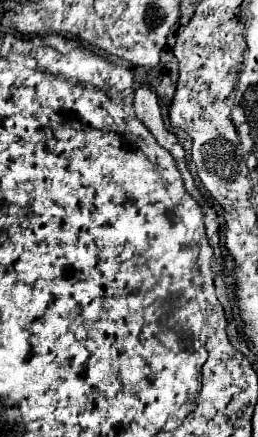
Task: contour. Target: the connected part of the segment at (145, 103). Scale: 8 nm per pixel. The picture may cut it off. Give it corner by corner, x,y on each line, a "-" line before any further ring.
142,86
142,88
136,90
136,94
134,94
134,112
144,122
144,126
154,134
158,144
164,146
168,152
172,152
172,156
176,158
176,162
178,162
178,166
180,166
180,170
184,174
188,170
186,160
184,160
184,152
182,152
180,144
178,144
178,138
166,128
166,124
162,120
158,98
150,88

